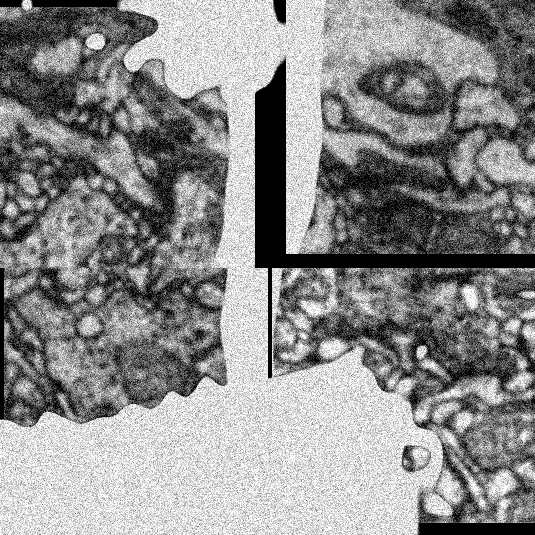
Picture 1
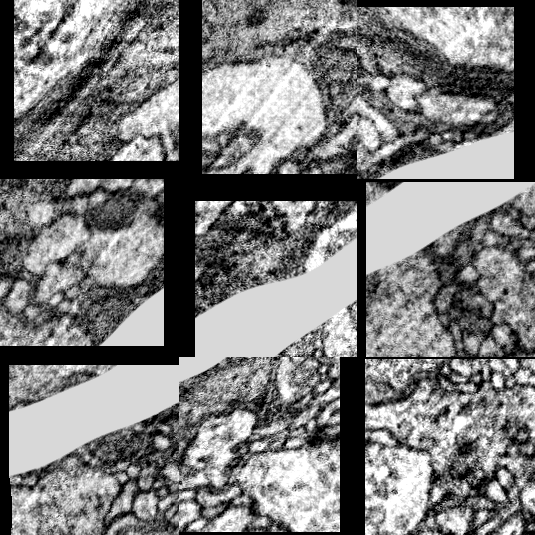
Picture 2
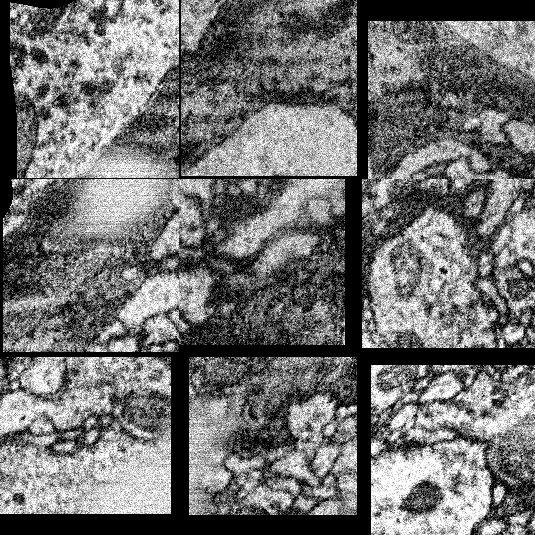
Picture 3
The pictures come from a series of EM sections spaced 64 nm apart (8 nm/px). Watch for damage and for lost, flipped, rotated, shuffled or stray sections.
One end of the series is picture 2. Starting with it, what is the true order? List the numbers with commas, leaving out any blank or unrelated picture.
2, 3, 1

